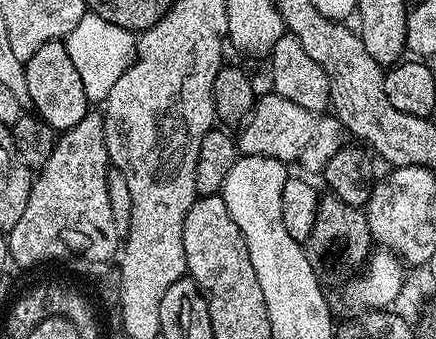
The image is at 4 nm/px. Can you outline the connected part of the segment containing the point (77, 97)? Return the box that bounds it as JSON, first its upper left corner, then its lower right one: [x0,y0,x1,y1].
[25,39,89,133]

